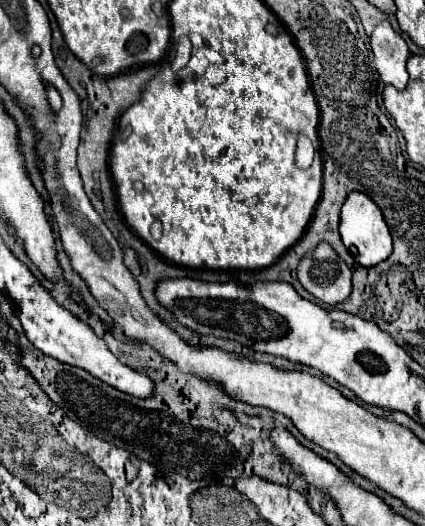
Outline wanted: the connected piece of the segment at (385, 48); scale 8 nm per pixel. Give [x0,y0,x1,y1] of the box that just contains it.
[371,21,409,89]

